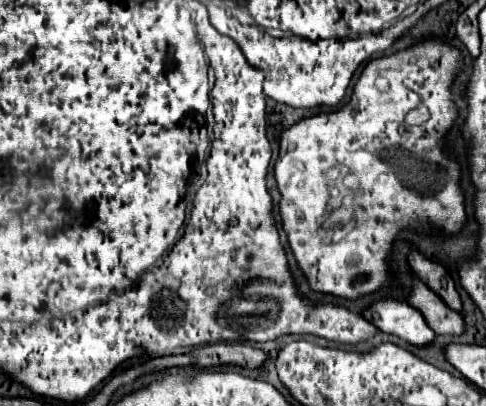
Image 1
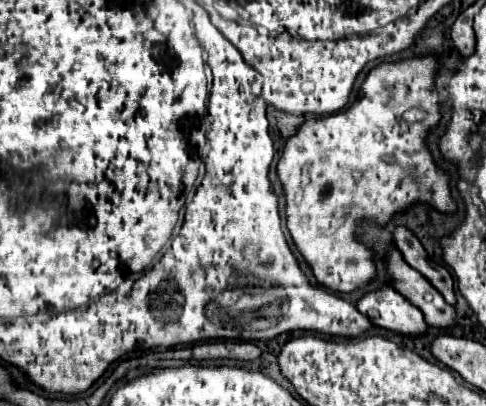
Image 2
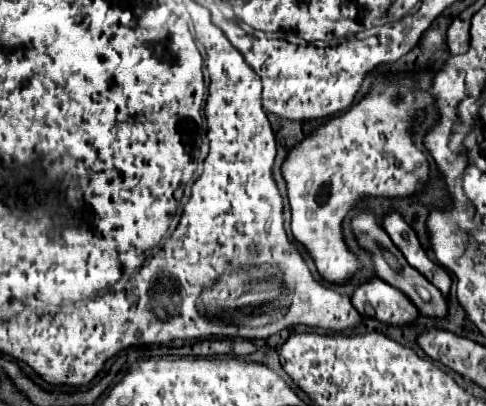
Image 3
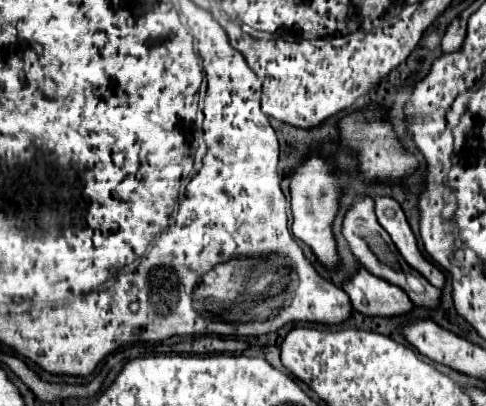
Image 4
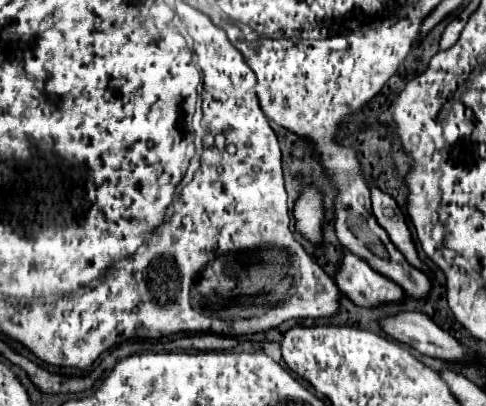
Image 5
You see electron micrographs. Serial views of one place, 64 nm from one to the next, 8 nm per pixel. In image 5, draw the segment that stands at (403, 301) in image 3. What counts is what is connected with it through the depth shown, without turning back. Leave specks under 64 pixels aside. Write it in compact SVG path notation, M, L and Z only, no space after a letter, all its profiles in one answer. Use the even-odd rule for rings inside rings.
M342 250L340 268L334 274L336 286L358 306L376 306L382 302L400 302L404 290L382 276L360 256Z

